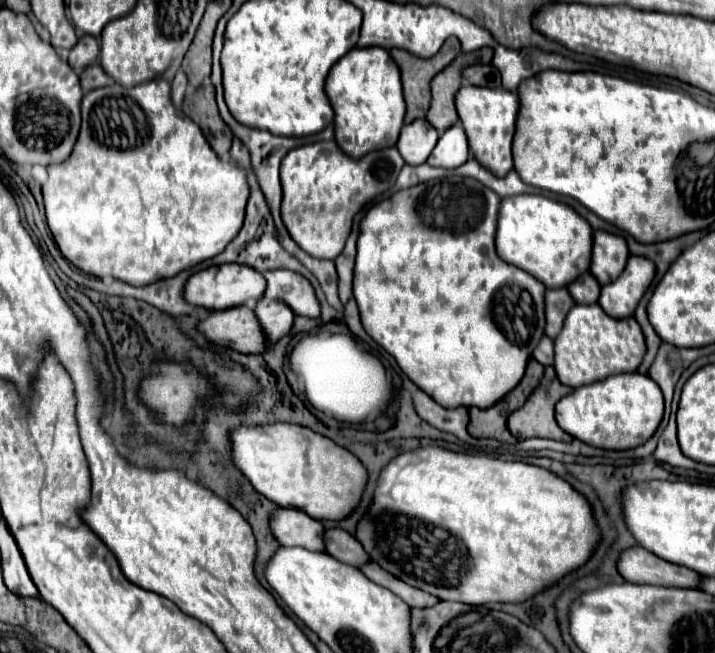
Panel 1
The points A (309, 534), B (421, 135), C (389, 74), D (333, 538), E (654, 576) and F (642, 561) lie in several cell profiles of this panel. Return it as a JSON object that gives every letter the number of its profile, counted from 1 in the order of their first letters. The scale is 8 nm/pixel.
{"A":1,"B":2,"C":3,"D":4,"E":5,"F":5}

